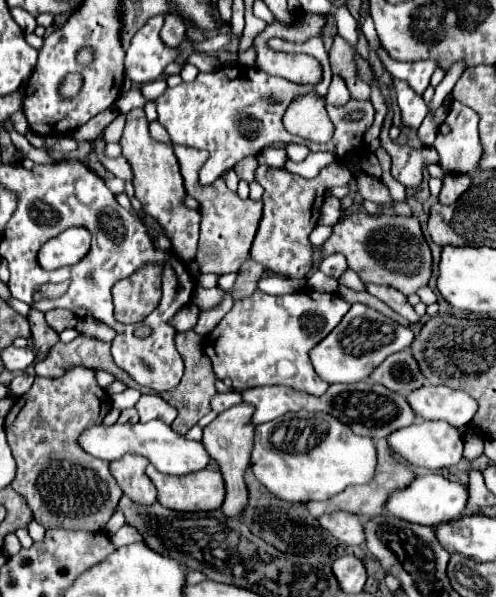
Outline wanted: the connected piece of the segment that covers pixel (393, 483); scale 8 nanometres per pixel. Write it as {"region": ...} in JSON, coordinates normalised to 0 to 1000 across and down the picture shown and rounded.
{"region":[[[780,735],[760,739],[760,759],[764,759],[764,776],[760,776],[760,789],[756,789],[756,799],[752,799],[748,809],[724,812],[724,816],[700,816],[692,826],[683,826],[671,836],[659,836],[659,839],[627,839],[627,843],[619,843],[623,859],[631,866],[647,866],[651,859],[671,859],[671,856],[704,856],[704,859],[716,859],[716,863],[736,859],[736,866],[768,863],[776,856],[776,843],[780,843],[784,829],[800,819],[821,816],[837,802],[837,792],[829,792],[825,779],[817,779],[817,776],[808,776],[792,765],[788,749],[780,745]]]}

